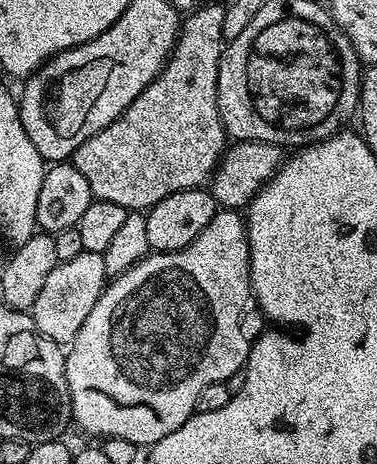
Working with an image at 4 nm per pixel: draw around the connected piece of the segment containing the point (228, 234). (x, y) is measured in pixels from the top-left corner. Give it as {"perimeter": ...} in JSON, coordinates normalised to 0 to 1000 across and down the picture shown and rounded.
{"perimeter":[[[623,450],[573,453],[565,476],[544,485],[538,500],[499,532],[483,532],[467,541],[395,545],[363,571],[332,580],[332,588],[302,595],[273,621],[268,640],[257,640],[257,657],[247,657],[236,683],[225,683],[225,700],[204,709],[204,718],[188,728],[172,756],[178,828],[196,918],[210,918],[231,938],[329,946],[353,950],[361,959],[398,959],[427,950],[427,942],[480,925],[480,916],[491,916],[491,907],[520,892],[523,853],[533,849],[533,838],[544,838],[544,830],[599,825],[607,813],[653,793],[668,744],[690,722],[700,720],[698,696],[703,698],[703,681],[690,670],[687,653],[676,647],[676,634],[666,621],[666,539],[655,517],[655,485],[647,466]]]}

